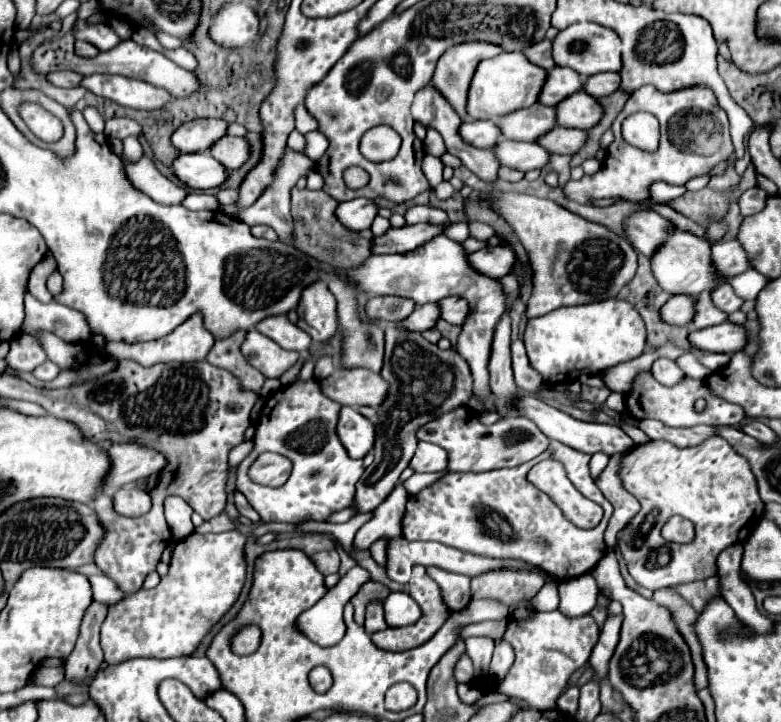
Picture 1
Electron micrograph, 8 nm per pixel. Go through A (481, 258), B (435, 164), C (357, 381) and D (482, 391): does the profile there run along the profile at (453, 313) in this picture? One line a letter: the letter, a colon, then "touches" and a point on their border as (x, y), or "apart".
A: apart
B: apart
C: apart
D: touches (464, 299)

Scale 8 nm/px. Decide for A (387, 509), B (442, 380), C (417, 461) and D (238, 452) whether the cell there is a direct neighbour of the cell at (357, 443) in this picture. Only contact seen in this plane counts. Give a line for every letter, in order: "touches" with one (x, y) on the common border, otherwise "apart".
A: apart
B: touches (375, 437)
C: apart
D: apart

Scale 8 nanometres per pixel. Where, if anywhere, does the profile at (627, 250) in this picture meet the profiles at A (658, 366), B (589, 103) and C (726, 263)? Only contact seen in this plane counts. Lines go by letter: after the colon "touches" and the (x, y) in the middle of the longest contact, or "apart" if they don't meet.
A: apart
B: apart
C: apart

